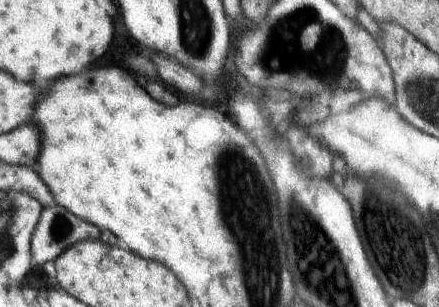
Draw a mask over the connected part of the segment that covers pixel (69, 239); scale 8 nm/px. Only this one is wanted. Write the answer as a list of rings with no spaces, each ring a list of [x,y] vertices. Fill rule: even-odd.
[[[59,204],[42,209],[31,241],[33,263],[55,262],[67,249],[81,241],[100,240],[97,226],[70,213]]]

